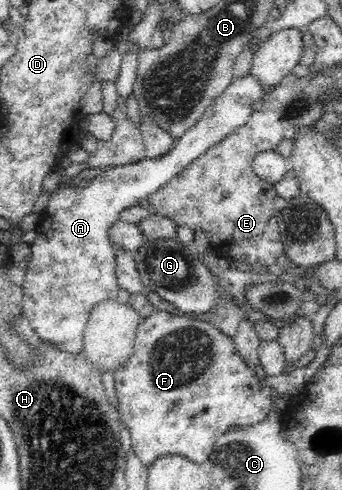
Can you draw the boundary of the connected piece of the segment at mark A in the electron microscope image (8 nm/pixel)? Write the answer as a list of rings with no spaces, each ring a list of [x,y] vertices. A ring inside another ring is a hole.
[[[252,73],[234,78],[232,84],[203,112],[194,126],[191,126],[180,138],[177,138],[170,152],[158,160],[144,156],[140,162],[126,166],[106,166],[100,175],[86,182],[86,187],[70,184],[64,185],[69,179],[60,181],[51,192],[46,209],[42,212],[40,222],[35,229],[36,240],[31,243],[31,262],[27,270],[24,284],[21,288],[24,294],[23,312],[30,319],[34,332],[42,341],[56,345],[56,348],[67,354],[80,354],[83,351],[83,332],[90,311],[100,302],[117,300],[119,285],[116,272],[116,248],[111,242],[110,228],[120,219],[121,213],[129,206],[134,206],[166,186],[178,173],[192,164],[206,150],[228,138],[238,126],[244,126],[254,110],[252,105],[256,100],[262,100],[267,90],[262,88],[260,81]]]

